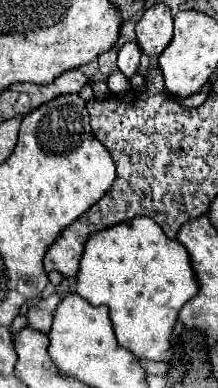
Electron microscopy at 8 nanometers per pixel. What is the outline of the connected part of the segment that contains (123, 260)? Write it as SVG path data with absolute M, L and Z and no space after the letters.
M147 217L123 221L115 227L93 233L85 245L75 285L75 291L85 301L89 301L91 305L107 305L111 309L111 323L115 327L117 341L139 359L151 361L167 361L173 355L171 333L175 329L177 315L181 307L197 295L197 289L199 283L195 279L187 249L177 239L169 239L163 229L159 229L155 221Z

